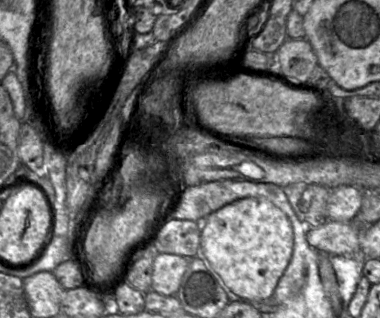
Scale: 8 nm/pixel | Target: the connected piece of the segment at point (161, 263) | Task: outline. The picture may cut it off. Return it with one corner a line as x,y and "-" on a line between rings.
159,253
154,260
151,290
165,296
176,295
190,259

